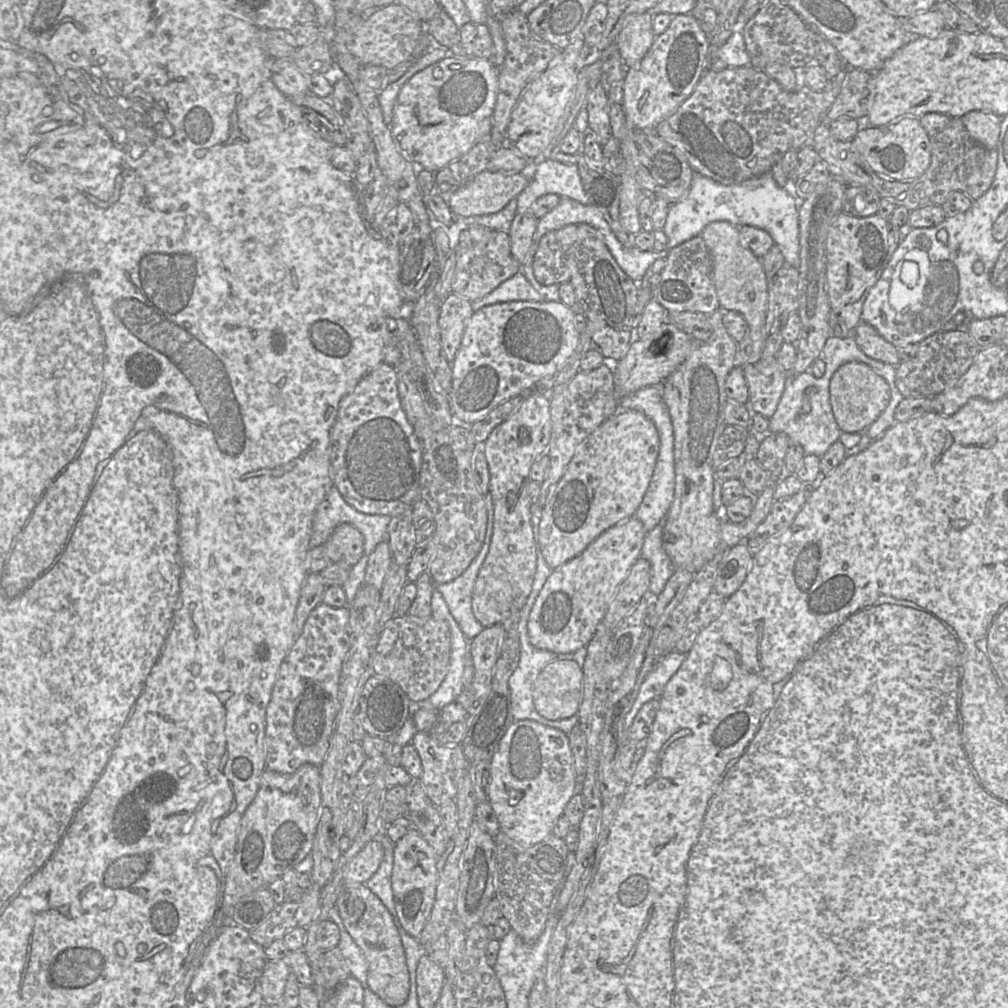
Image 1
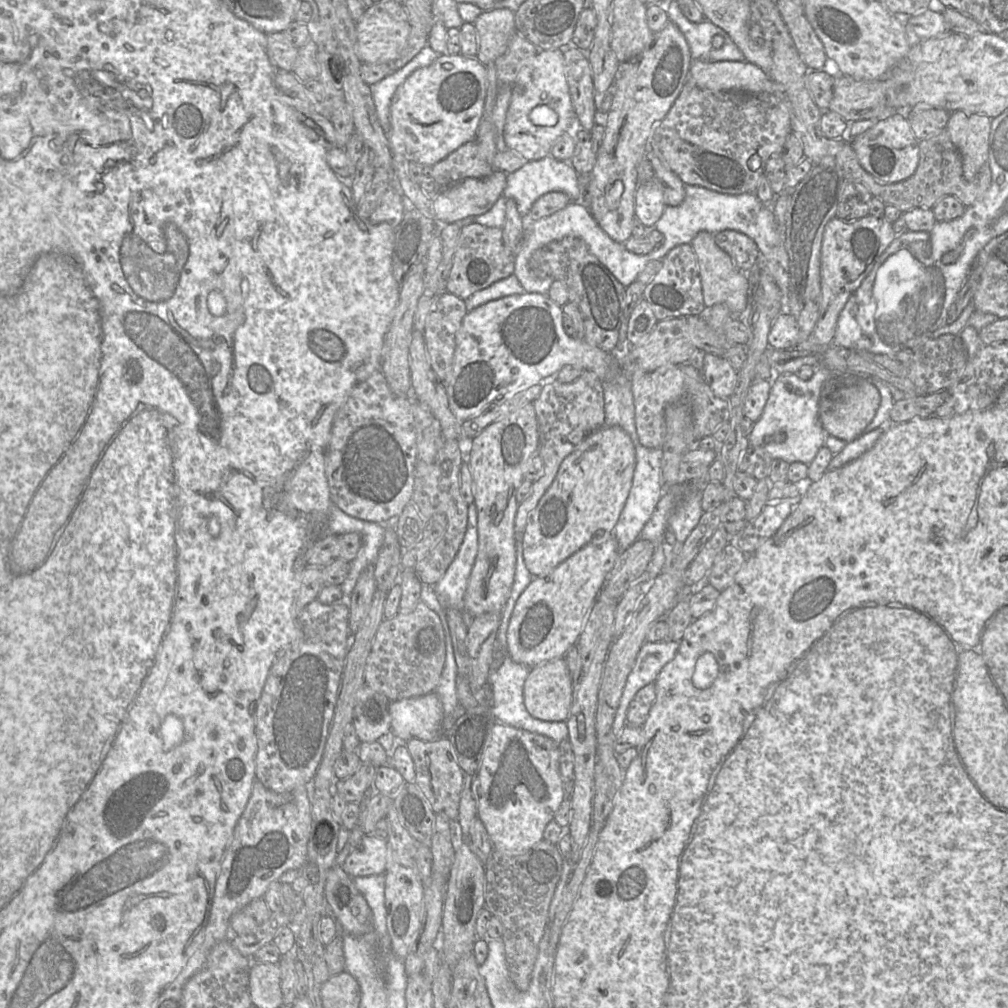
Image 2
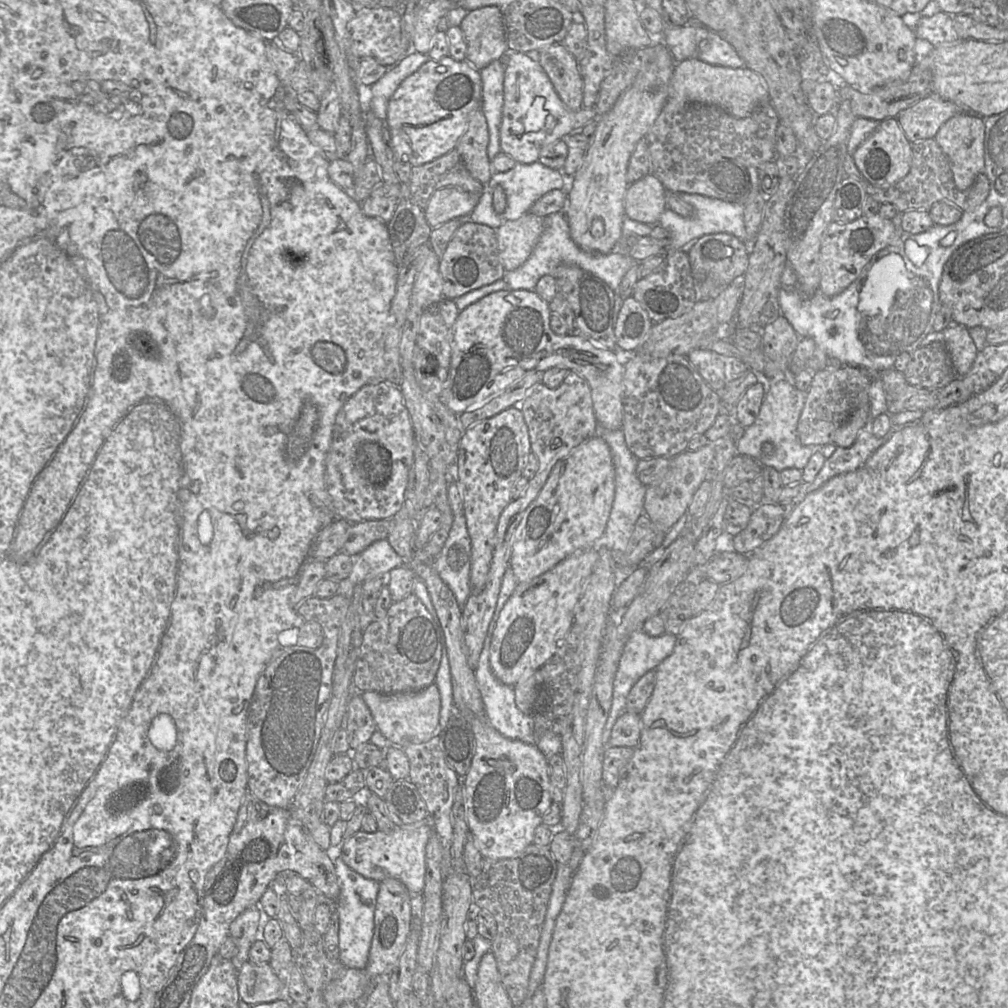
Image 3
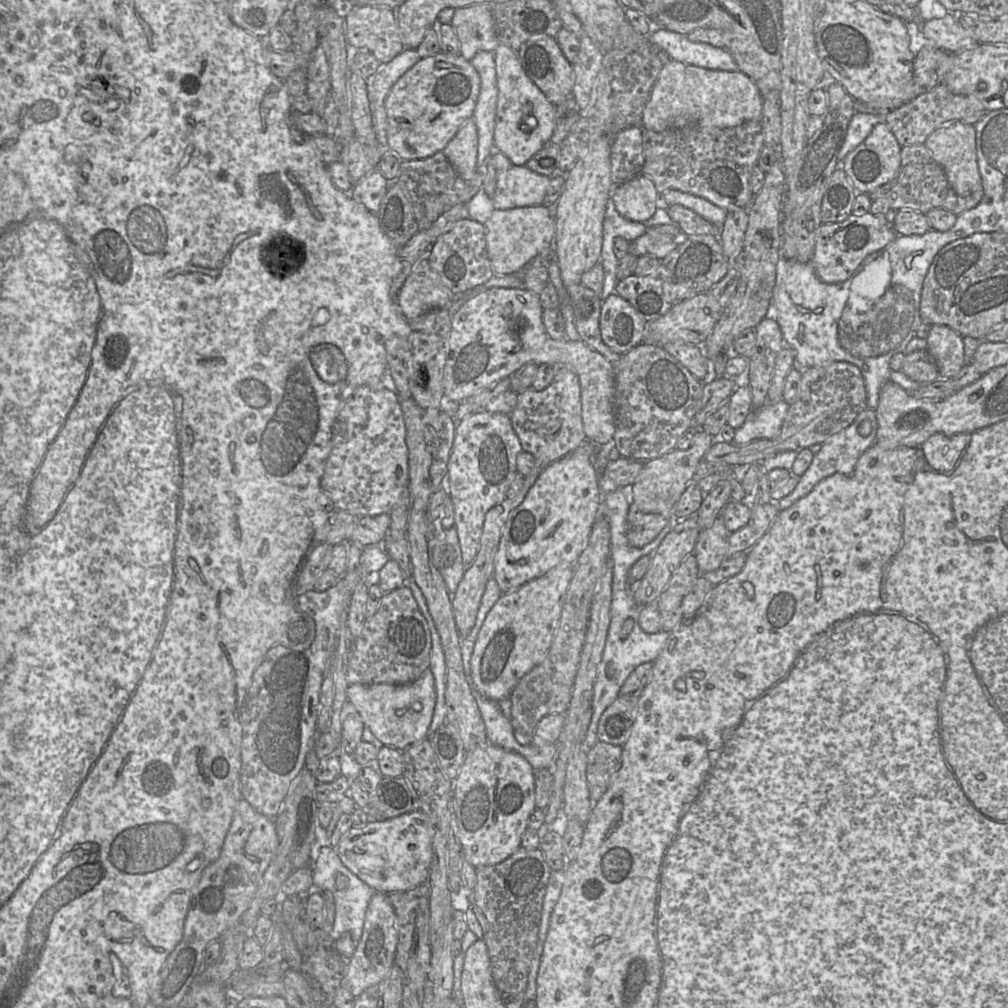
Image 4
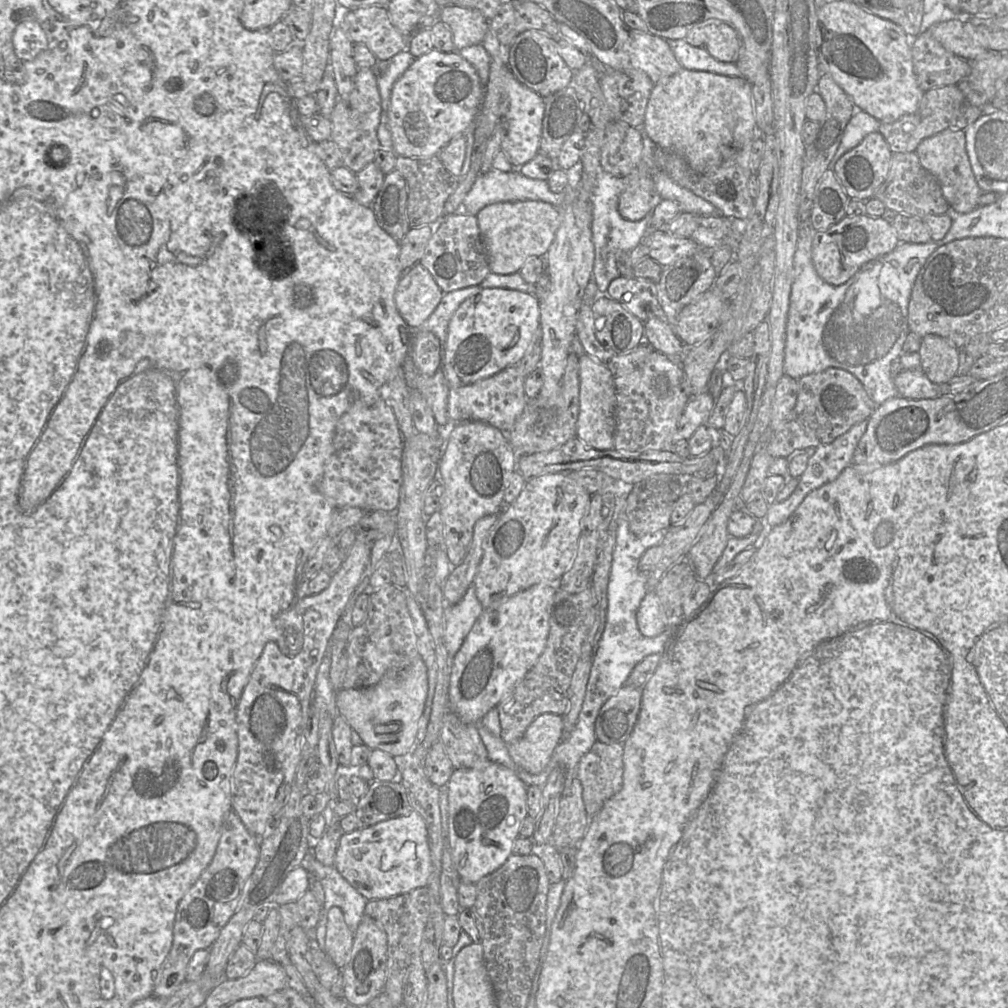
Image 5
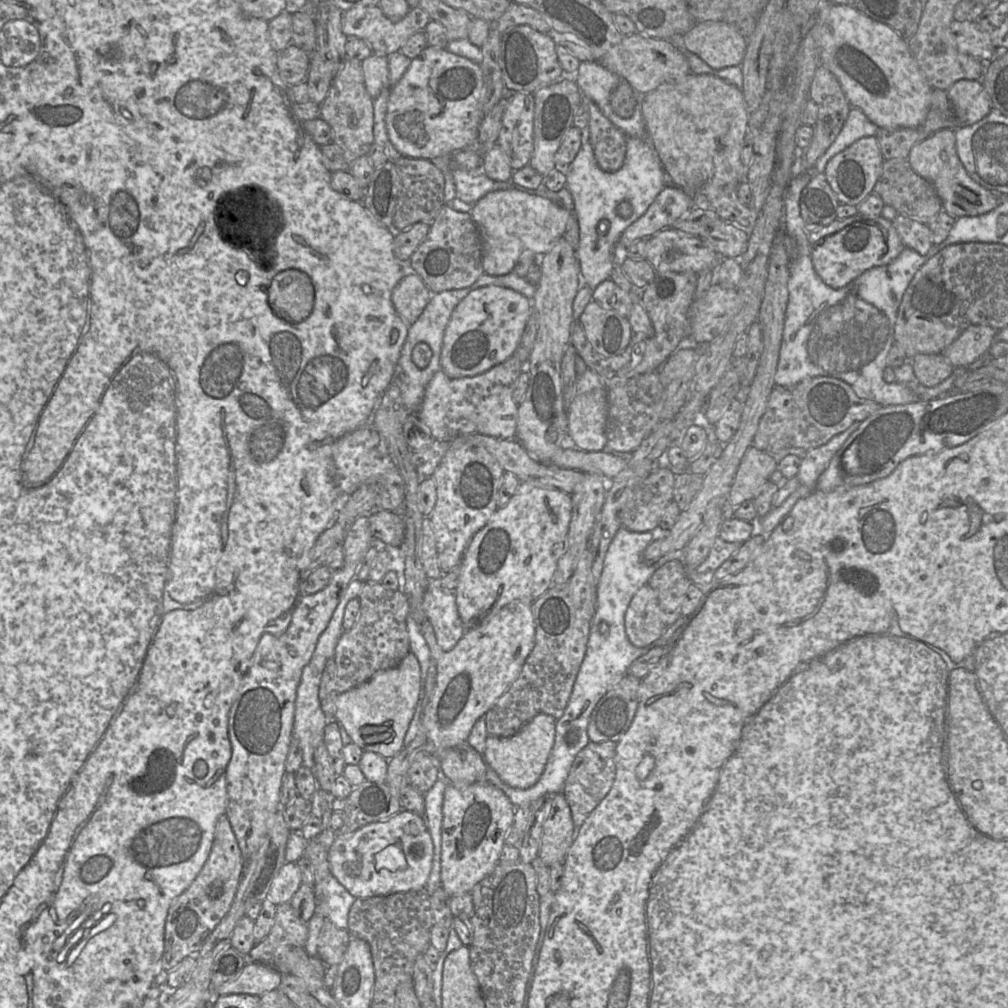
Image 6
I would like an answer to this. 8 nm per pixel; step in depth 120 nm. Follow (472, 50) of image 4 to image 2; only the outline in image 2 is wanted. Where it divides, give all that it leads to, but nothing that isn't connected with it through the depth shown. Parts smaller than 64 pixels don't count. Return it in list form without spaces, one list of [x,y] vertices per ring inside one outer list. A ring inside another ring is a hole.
[[[506,8],[483,11],[473,25],[479,37],[476,59],[484,65],[494,64],[516,32],[515,12]]]

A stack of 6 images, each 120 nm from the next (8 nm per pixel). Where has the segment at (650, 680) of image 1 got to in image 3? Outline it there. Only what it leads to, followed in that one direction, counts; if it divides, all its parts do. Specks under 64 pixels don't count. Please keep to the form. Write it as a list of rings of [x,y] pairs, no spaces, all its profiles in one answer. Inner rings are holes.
[[[642,629],[636,631],[629,638],[619,662],[613,686],[612,706],[603,730],[603,739],[606,744],[618,717],[626,710],[626,699],[631,688],[645,673],[656,670],[656,668],[671,655],[675,643],[675,635],[664,633],[660,636],[649,636]]]

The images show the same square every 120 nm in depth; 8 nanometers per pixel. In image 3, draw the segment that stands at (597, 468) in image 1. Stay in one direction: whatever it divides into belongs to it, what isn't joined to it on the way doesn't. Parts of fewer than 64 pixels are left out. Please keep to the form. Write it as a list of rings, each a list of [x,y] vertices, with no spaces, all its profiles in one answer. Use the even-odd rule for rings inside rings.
[[[593,436],[551,470],[535,500],[523,512],[513,534],[510,568],[518,583],[529,582],[569,556],[593,549],[606,529],[615,494],[615,470],[609,446]]]

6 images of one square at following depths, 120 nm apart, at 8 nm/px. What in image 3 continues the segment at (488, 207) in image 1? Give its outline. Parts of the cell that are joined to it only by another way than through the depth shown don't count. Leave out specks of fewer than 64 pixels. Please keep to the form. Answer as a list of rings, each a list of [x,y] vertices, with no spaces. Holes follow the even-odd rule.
[[[455,187],[441,188],[431,195],[424,210],[425,218],[435,228],[454,218],[469,216],[480,196]]]

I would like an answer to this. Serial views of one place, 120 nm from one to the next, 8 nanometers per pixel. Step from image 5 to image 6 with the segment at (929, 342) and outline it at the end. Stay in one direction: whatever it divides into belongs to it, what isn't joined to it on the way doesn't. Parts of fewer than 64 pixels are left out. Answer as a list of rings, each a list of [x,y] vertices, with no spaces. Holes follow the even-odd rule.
[[[918,354],[911,362],[916,380],[925,387],[934,387],[946,380],[954,367],[942,354]]]

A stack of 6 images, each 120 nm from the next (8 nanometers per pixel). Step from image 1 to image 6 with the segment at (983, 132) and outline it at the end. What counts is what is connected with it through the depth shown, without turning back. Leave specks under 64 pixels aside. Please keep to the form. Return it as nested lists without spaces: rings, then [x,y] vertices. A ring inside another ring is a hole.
[[[954,129],[939,130],[916,143],[907,160],[918,175],[932,183],[943,210],[955,219],[987,213],[1001,202],[1000,196],[979,185],[968,175],[957,155]]]

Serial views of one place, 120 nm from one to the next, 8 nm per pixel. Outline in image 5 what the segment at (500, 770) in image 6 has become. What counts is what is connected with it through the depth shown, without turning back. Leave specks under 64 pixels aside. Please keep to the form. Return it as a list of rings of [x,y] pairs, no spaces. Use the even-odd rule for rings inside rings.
[[[542,714],[529,725],[520,739],[507,743],[508,753],[518,768],[538,774],[548,766],[554,749],[563,737],[563,716]]]

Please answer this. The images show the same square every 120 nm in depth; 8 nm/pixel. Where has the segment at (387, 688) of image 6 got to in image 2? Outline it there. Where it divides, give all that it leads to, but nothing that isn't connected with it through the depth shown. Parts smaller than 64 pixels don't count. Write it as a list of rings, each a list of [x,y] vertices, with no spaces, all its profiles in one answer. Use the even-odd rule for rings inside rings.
[[[435,692],[391,701],[389,714],[391,731],[398,741],[405,743],[411,738],[430,741],[442,733],[444,710]]]

